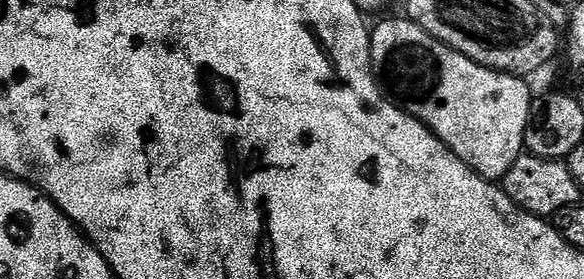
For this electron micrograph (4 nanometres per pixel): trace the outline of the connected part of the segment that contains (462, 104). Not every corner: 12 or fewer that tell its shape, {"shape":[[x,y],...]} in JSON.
{"shape":[[408,17],[372,27],[373,76],[482,178],[525,150],[524,77]]}

